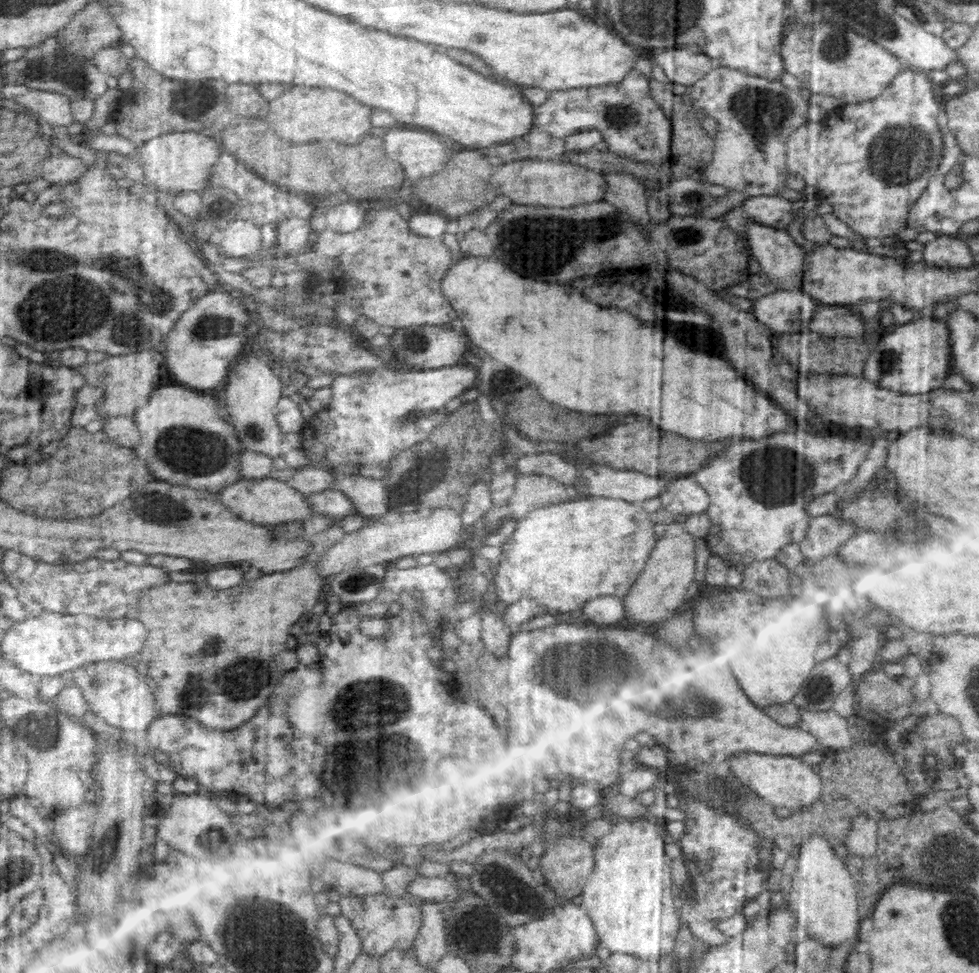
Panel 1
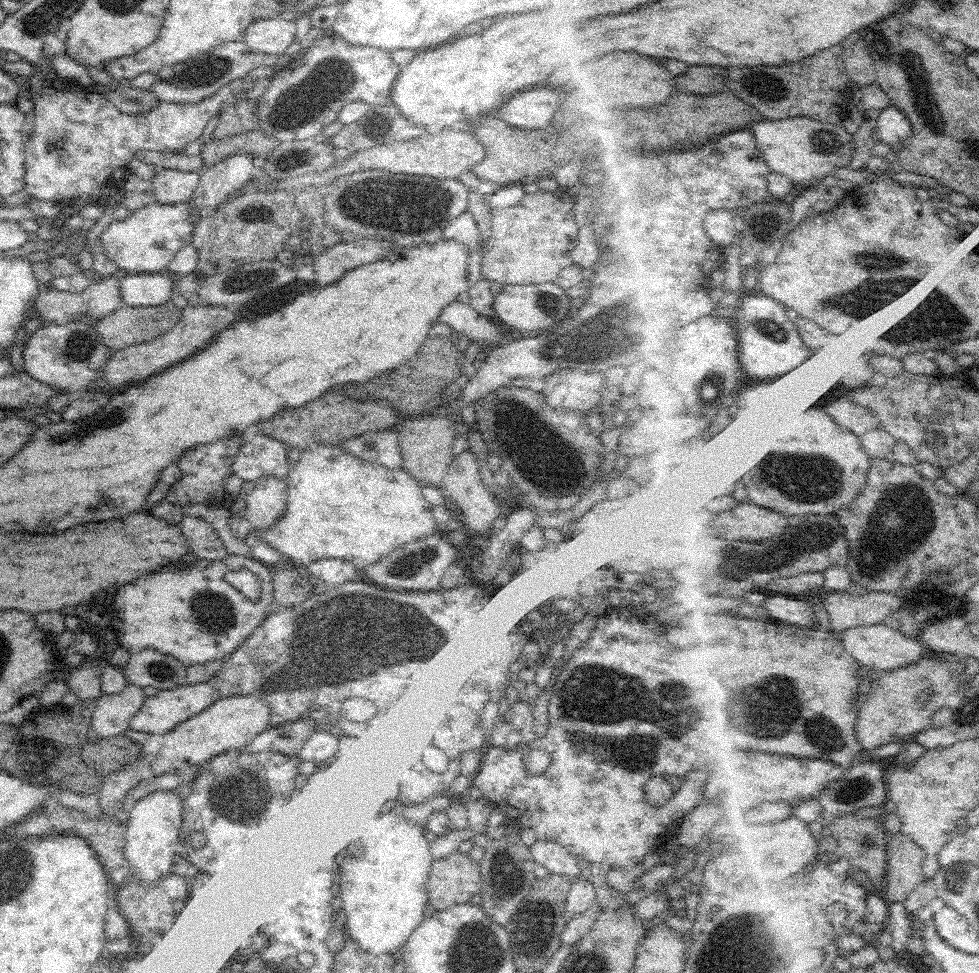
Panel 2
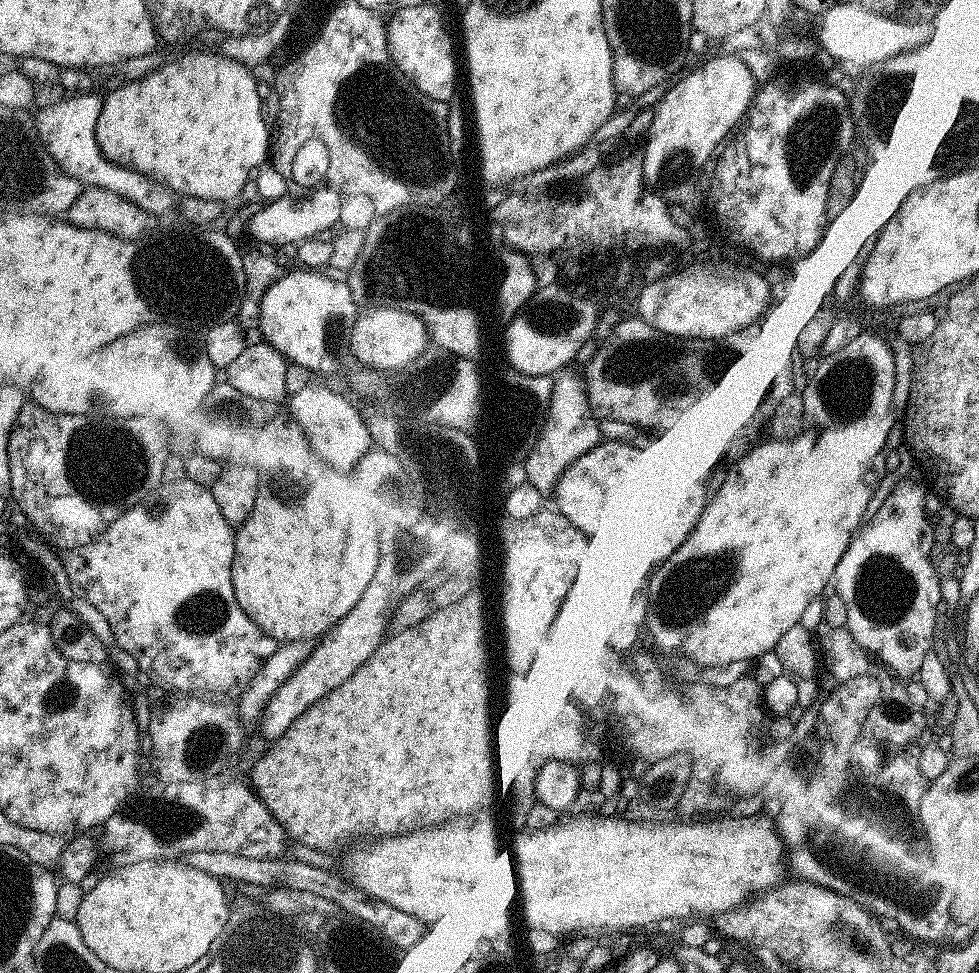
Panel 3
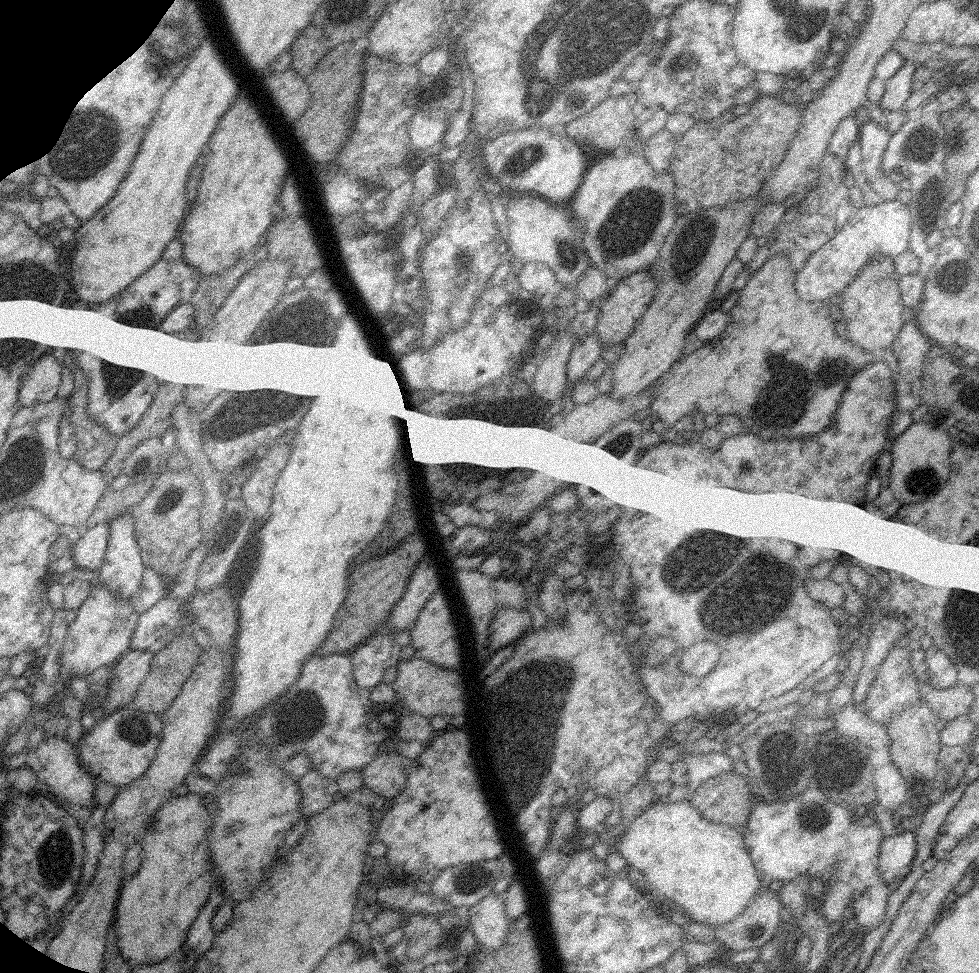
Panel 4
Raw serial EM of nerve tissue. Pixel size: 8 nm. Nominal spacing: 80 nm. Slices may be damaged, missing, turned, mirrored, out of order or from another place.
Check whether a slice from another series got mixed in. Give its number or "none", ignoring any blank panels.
3

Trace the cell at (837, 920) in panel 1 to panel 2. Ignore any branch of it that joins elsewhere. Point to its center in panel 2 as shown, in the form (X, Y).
(153, 830)

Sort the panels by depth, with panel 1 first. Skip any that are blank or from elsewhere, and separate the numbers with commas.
1, 4, 2

